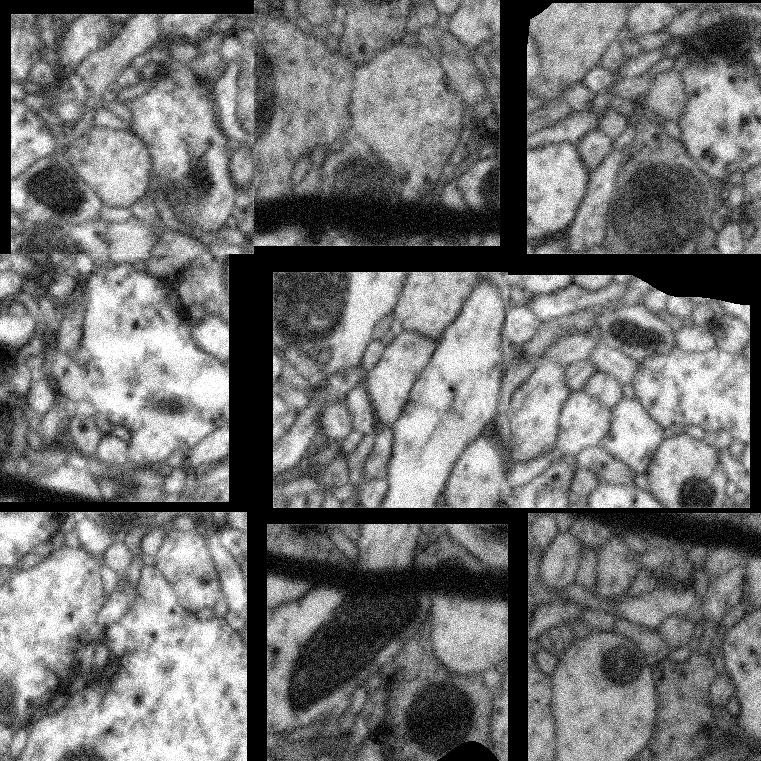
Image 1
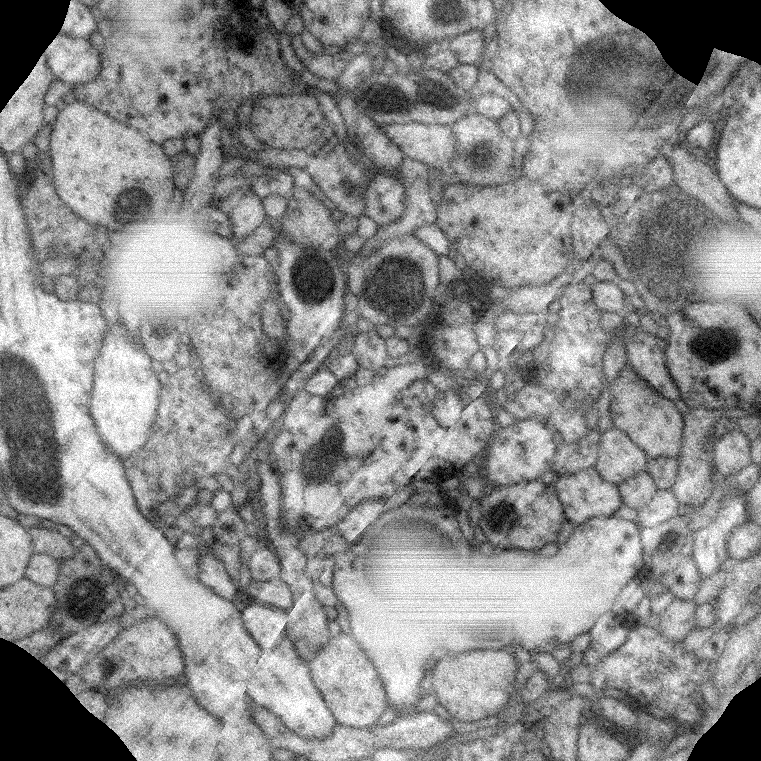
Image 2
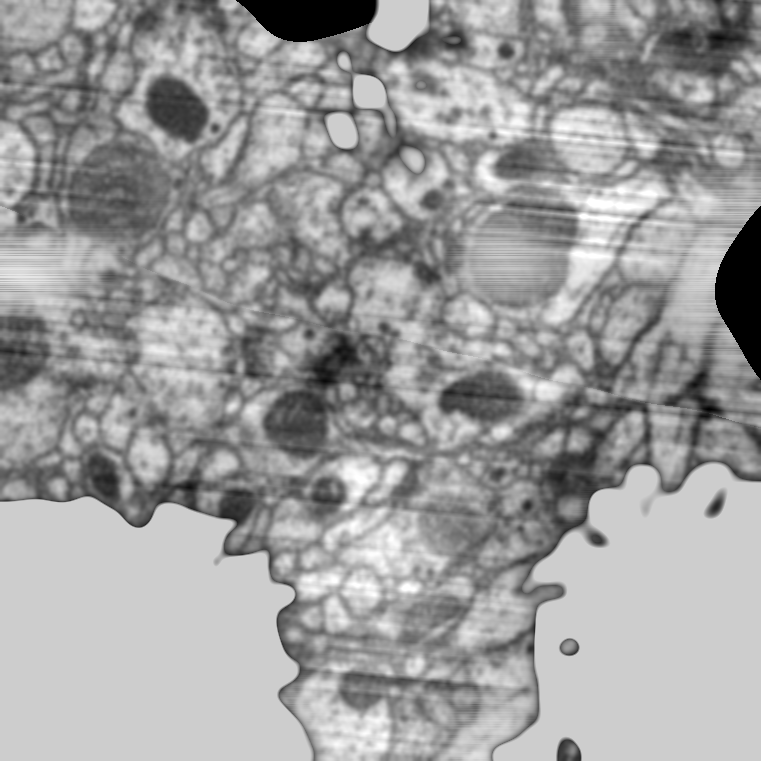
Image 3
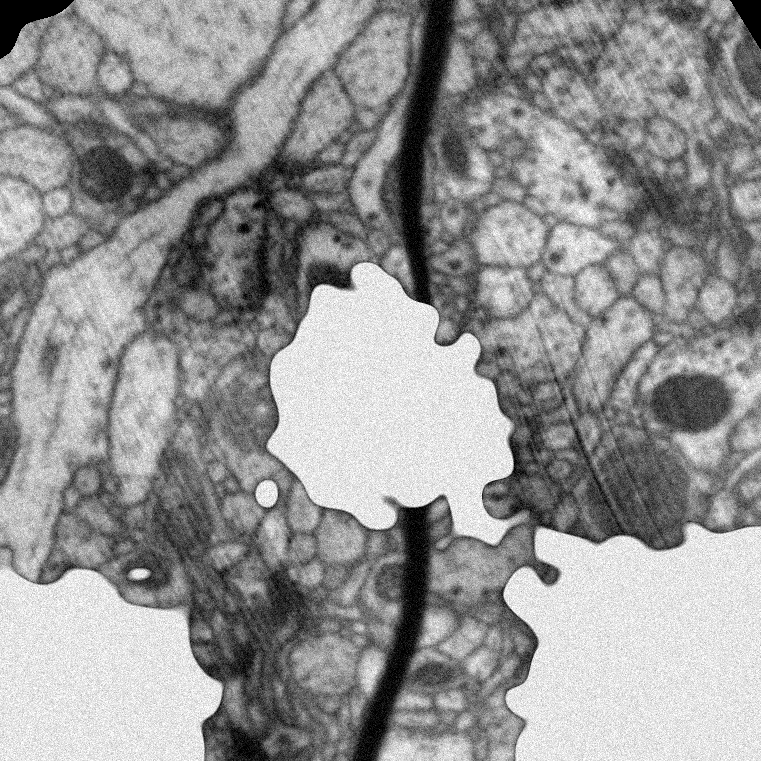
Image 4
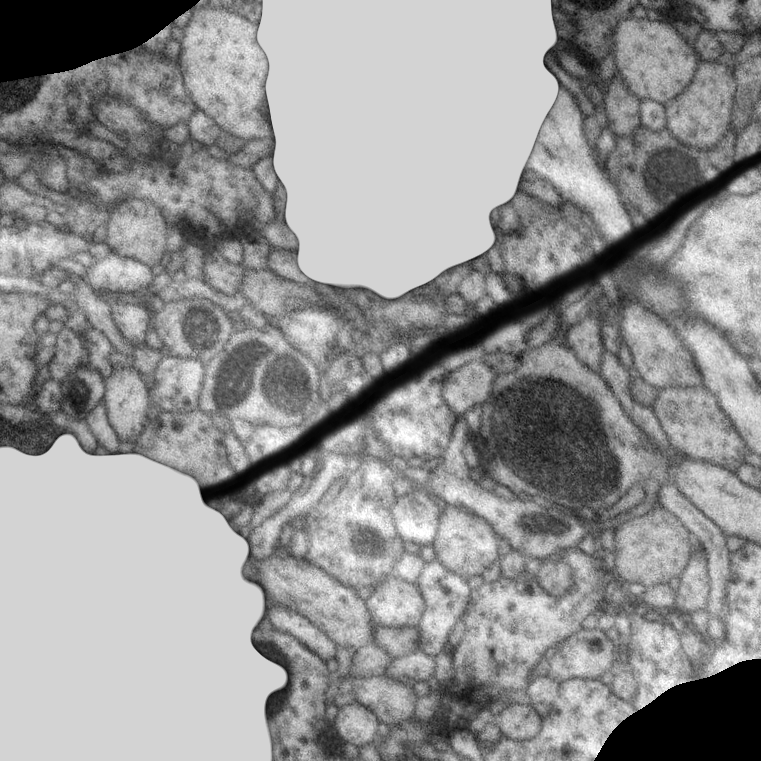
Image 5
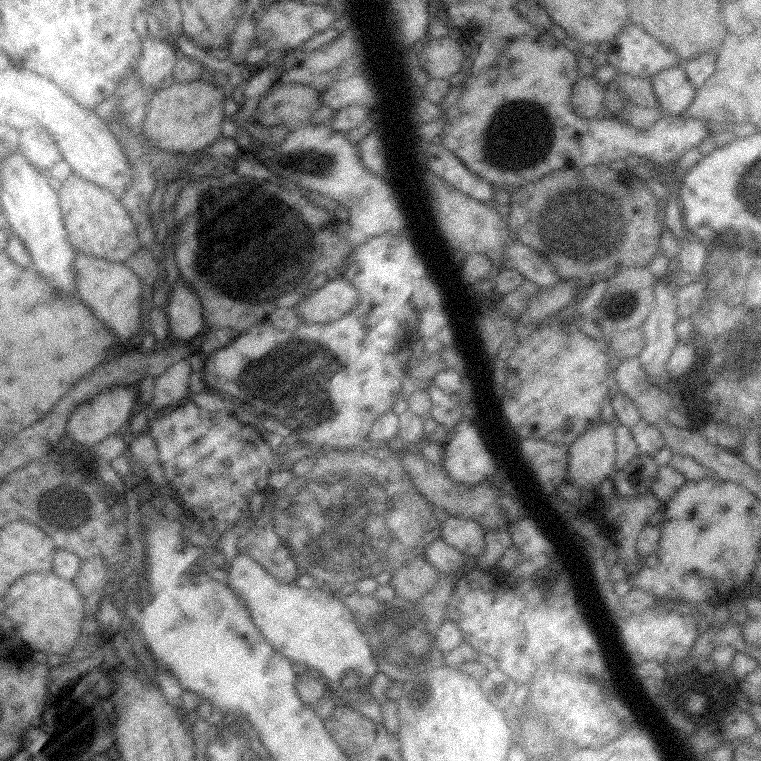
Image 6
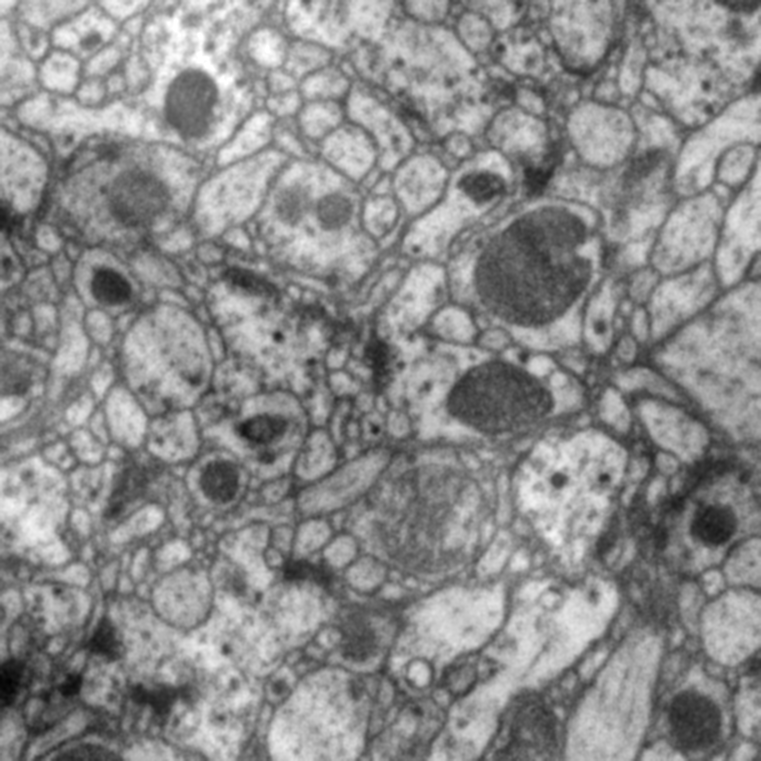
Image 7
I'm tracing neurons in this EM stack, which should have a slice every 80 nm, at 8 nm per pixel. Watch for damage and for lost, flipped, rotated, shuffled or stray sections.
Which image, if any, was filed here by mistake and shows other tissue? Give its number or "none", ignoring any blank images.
none

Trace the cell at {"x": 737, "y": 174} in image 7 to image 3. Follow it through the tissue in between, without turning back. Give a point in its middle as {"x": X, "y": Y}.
{"x": 729, "y": 153}

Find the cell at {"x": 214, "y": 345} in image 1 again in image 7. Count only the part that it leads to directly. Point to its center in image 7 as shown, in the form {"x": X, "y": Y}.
{"x": 454, "y": 324}

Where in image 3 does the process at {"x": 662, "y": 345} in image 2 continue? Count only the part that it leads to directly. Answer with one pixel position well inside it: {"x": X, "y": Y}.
{"x": 217, "y": 163}

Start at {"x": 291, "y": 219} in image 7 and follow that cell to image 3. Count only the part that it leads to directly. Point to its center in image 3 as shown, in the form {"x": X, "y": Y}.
{"x": 307, "y": 204}

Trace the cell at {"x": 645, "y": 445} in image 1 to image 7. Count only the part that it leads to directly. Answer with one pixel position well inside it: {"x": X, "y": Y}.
{"x": 393, "y": 139}

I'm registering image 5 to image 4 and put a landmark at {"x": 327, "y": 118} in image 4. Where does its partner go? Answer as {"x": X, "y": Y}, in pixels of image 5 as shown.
{"x": 646, "y": 355}

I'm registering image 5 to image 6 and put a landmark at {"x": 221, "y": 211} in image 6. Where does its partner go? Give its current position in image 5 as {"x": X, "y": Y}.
{"x": 588, "y": 464}

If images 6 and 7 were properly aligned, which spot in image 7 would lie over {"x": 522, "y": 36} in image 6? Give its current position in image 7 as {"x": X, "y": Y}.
{"x": 187, "y": 6}

